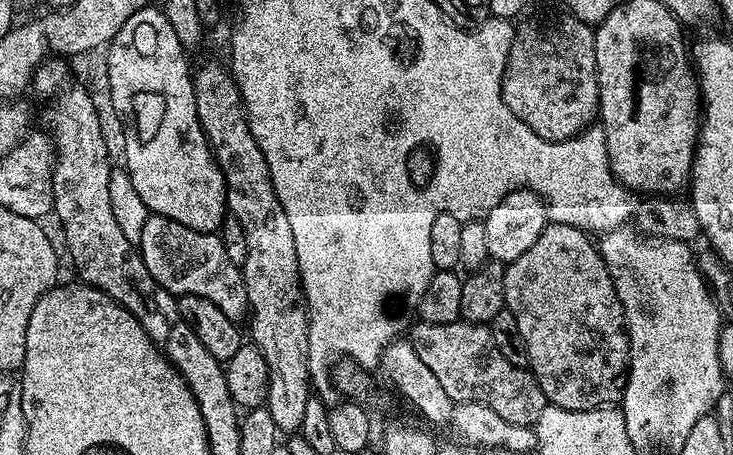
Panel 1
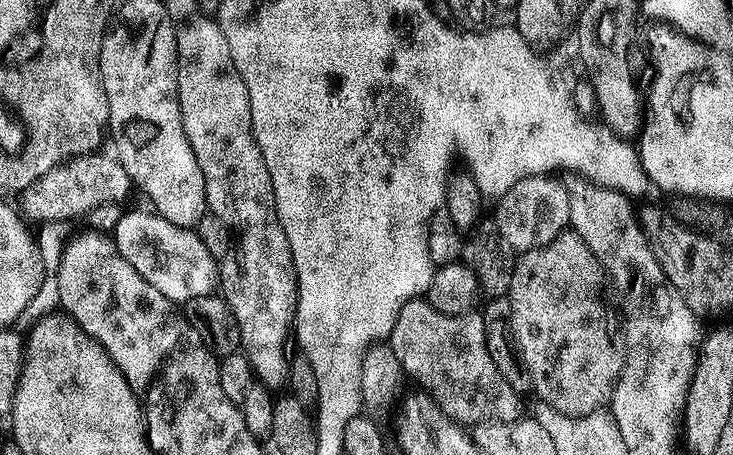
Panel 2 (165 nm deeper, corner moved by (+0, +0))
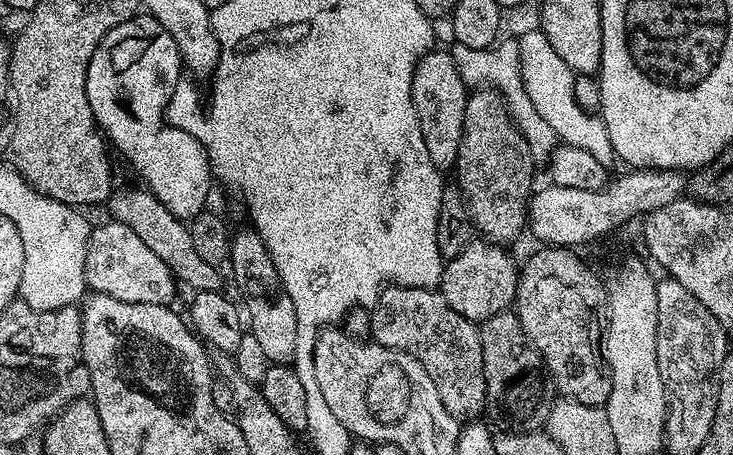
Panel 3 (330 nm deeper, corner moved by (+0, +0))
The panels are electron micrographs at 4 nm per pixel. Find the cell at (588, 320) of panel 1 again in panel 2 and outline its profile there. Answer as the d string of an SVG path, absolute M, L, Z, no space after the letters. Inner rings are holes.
M565 230L558 238L554 238L546 246L538 246L529 252L521 252L515 257L512 264L512 277L508 287L507 299L510 302L510 331L513 341L518 349L518 355L523 363L525 372L528 373L531 391L536 391L537 401L540 404L549 404L558 414L567 416L589 416L601 411L605 406L611 405L612 393L620 378L620 372L624 368L624 338L622 335L622 324L618 319L617 309L608 305L604 297L604 284L606 285L606 273L597 258L586 246L586 242L577 232Z

